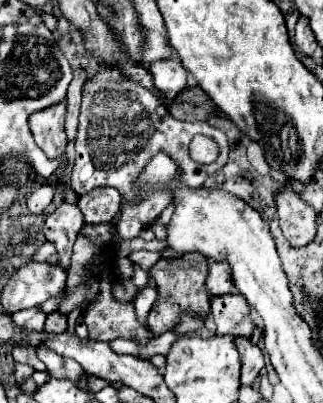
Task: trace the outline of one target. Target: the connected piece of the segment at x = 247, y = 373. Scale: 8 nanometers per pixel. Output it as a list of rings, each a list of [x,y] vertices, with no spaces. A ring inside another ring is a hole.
[[[235,338],[235,346],[241,356],[241,386],[251,386],[265,366],[263,352],[251,342],[251,338]]]

